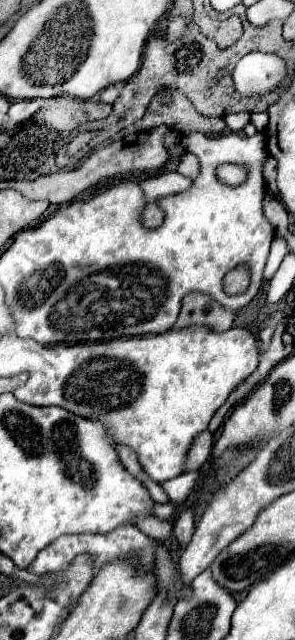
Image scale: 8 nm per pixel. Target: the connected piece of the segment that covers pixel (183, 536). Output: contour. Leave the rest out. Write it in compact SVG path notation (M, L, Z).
M187 510L185 514L179 516L179 520L175 522L175 536L179 540L181 546L185 546L189 540L191 540L191 534L195 530L194 513L191 510Z

